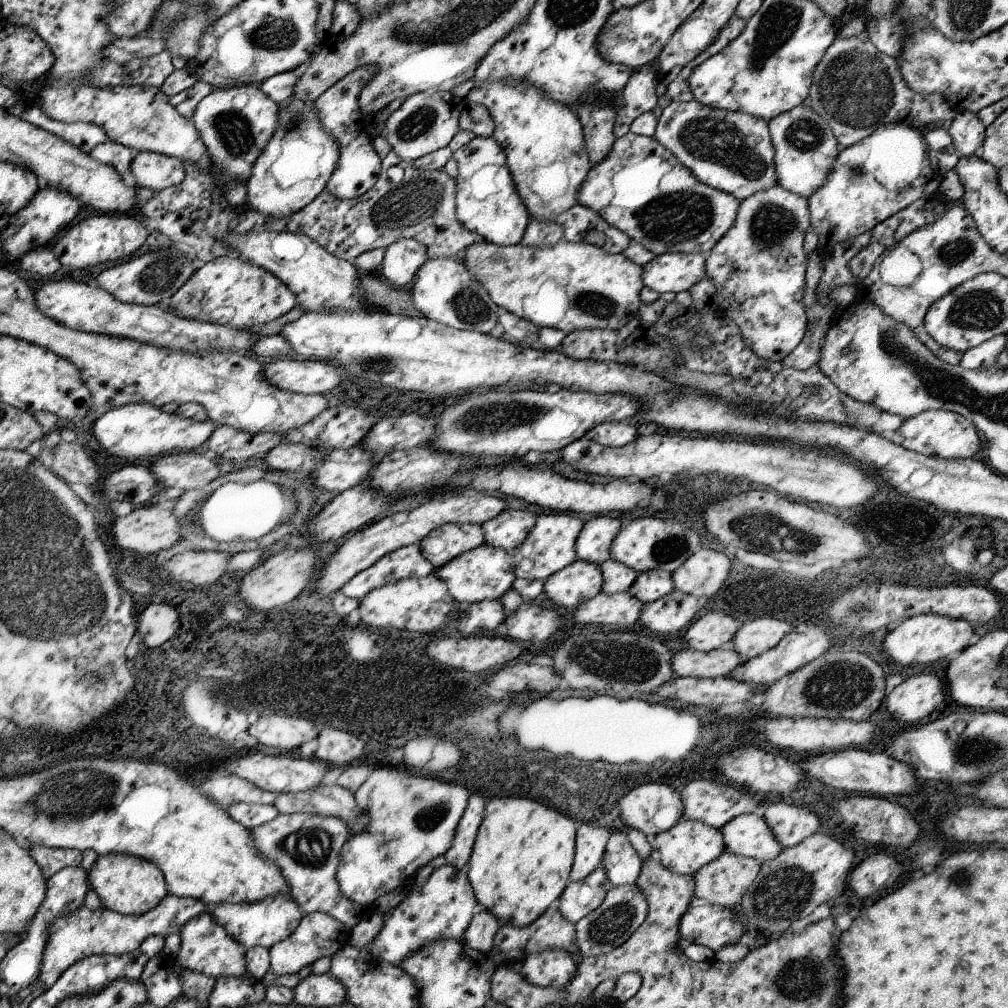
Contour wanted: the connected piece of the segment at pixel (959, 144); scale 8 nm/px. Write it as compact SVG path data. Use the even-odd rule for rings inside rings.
M957 112L949 126L949 136L959 156L975 156L975 150L983 146L985 126L973 112Z

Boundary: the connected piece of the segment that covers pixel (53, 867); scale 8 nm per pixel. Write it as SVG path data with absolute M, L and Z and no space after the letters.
M31 846L27 850L29 856L35 860L39 870L43 872L45 882L63 868L77 868L81 864L81 850L59 850L59 848L45 848L45 846Z

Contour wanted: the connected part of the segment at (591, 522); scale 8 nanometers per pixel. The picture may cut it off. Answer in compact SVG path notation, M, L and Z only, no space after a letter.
M591 516L585 518L585 526L575 540L575 560L603 564L609 560L609 546L619 534L623 522L613 516Z

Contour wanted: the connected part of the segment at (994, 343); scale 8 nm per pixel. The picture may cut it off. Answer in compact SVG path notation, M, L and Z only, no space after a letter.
M1007 334L993 336L987 342L979 344L977 348L971 348L971 350L963 352L959 366L963 370L989 370L997 364L997 356L1005 348L1007 348Z

